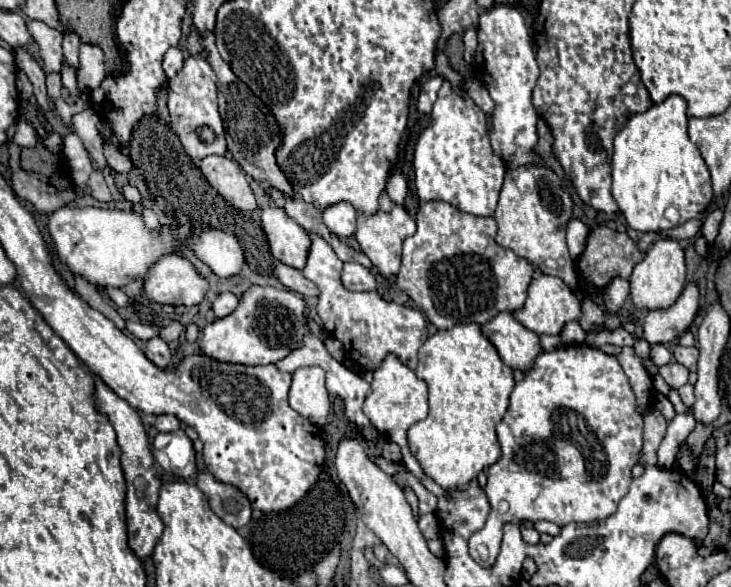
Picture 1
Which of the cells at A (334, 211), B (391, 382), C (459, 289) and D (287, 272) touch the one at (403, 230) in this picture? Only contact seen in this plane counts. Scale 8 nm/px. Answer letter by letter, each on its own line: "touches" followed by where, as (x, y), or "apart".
A: touches (356, 223)
B: apart
C: touches (402, 245)
D: apart

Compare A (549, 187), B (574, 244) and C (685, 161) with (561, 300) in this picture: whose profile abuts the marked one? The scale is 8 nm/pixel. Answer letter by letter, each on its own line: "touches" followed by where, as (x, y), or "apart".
A: touches (561, 279)
B: apart
C: apart

